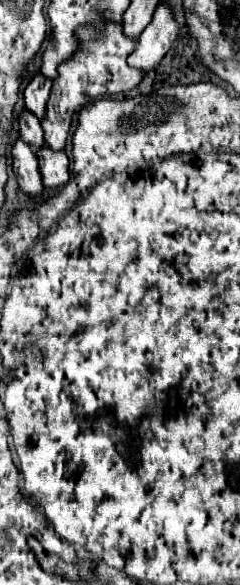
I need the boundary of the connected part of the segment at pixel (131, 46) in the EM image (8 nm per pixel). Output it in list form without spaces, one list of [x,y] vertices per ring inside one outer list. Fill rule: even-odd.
[[[107,22],[103,28],[83,26],[77,30],[77,36],[81,40],[81,44],[79,44],[81,50],[77,50],[77,54],[69,62],[63,62],[59,66],[59,76],[53,82],[51,98],[47,102],[47,114],[41,122],[41,126],[45,130],[45,144],[51,150],[65,148],[65,140],[67,140],[67,134],[71,128],[71,118],[77,110],[81,110],[83,106],[89,106],[101,98],[129,92],[143,78],[143,74],[139,70],[129,68],[129,64],[127,64],[127,56],[135,50],[135,42],[125,38],[121,24]]]

